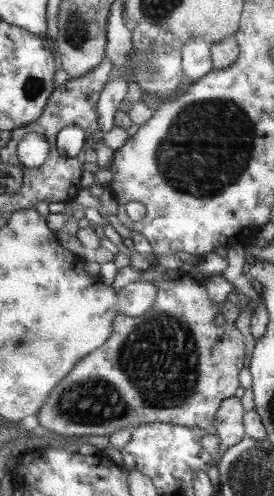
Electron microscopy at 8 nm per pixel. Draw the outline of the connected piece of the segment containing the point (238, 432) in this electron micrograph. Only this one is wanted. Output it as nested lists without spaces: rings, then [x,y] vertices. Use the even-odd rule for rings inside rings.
[[[235,396],[228,397],[220,403],[216,411],[214,429],[215,434],[219,437],[219,445],[216,455],[221,459],[221,455],[227,449],[240,443],[243,437],[243,427],[241,427],[241,415],[243,409],[239,405],[239,398]]]

